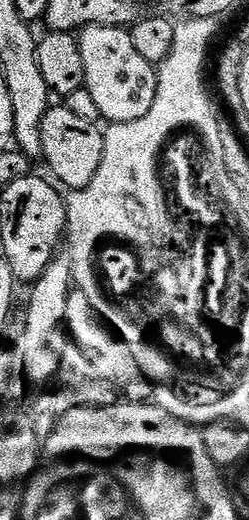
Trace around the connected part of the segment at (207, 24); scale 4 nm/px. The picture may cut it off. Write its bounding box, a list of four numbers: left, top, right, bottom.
[67,17,225,303]

